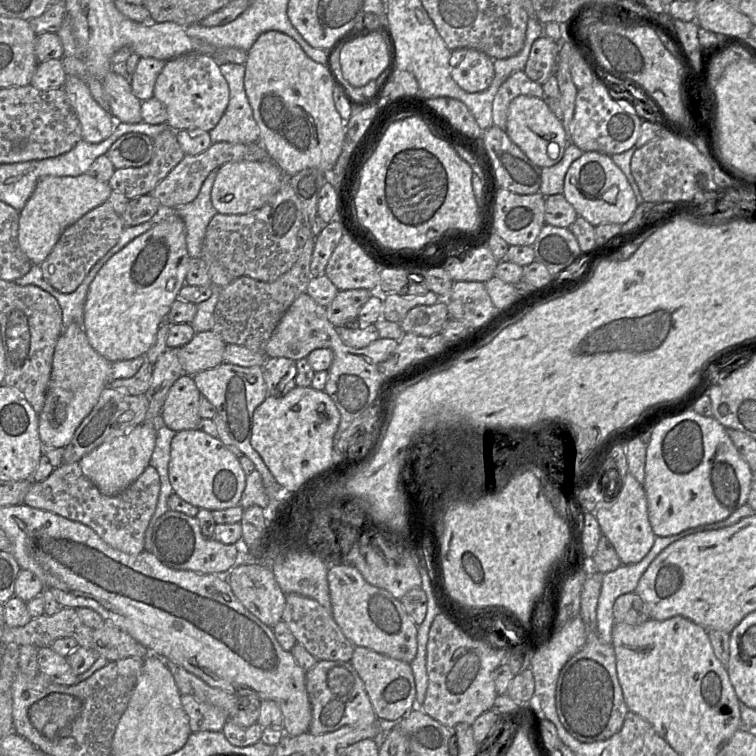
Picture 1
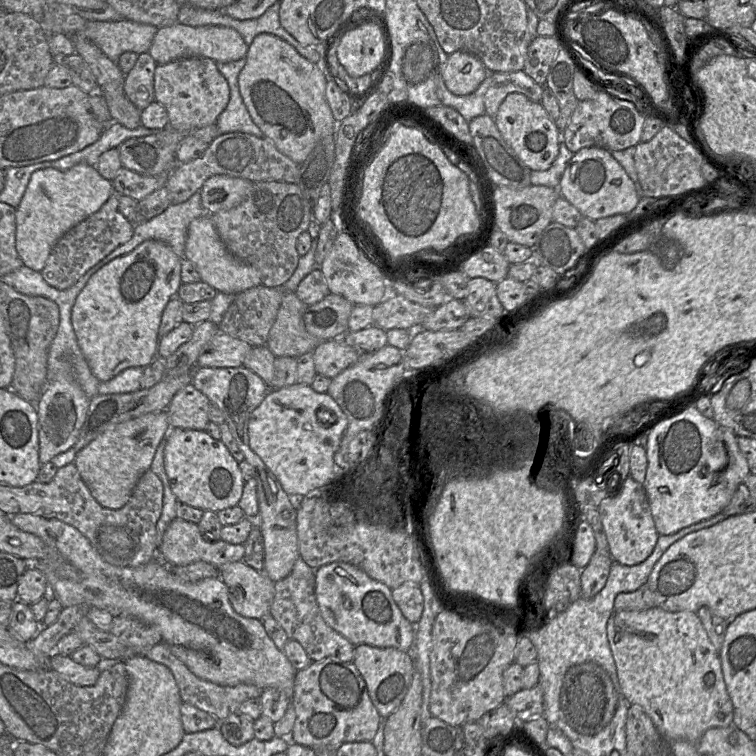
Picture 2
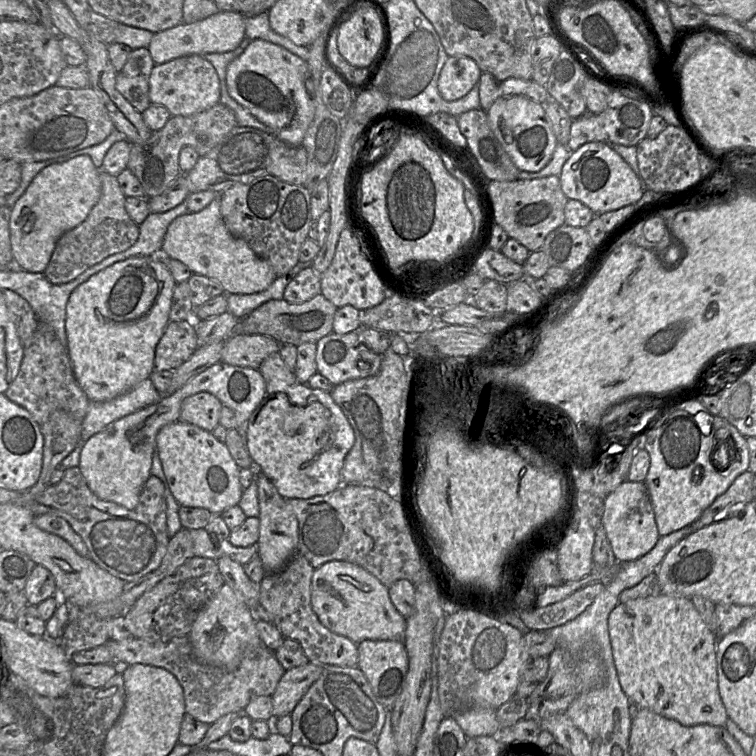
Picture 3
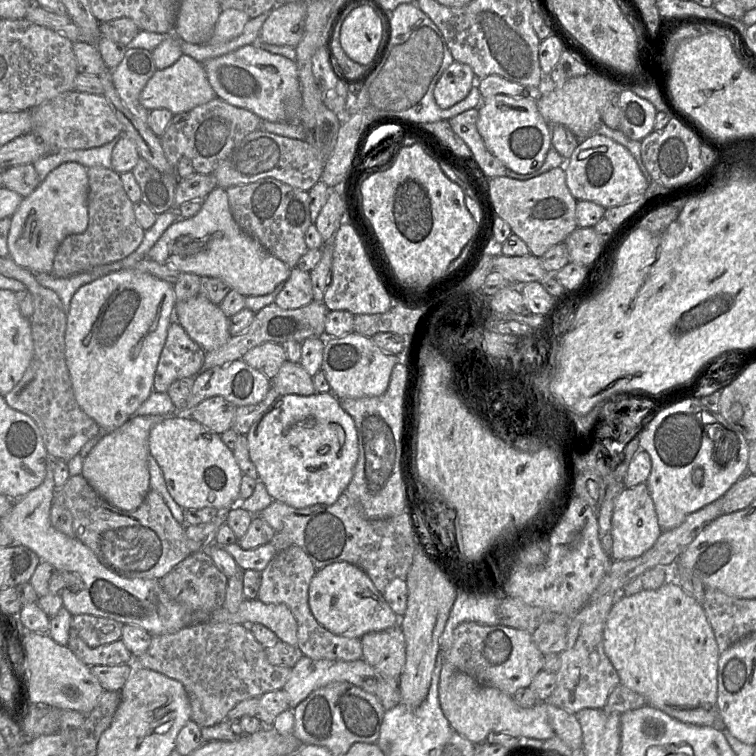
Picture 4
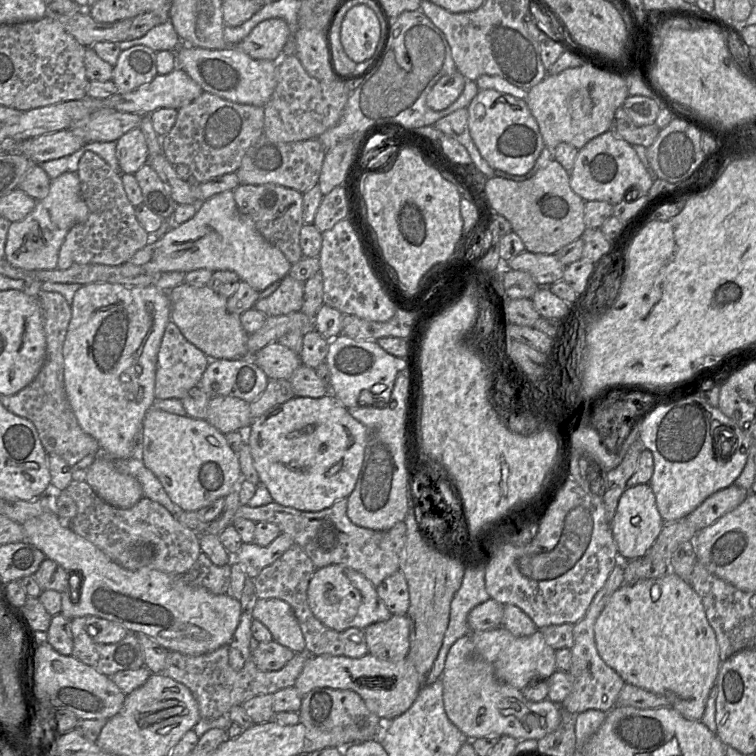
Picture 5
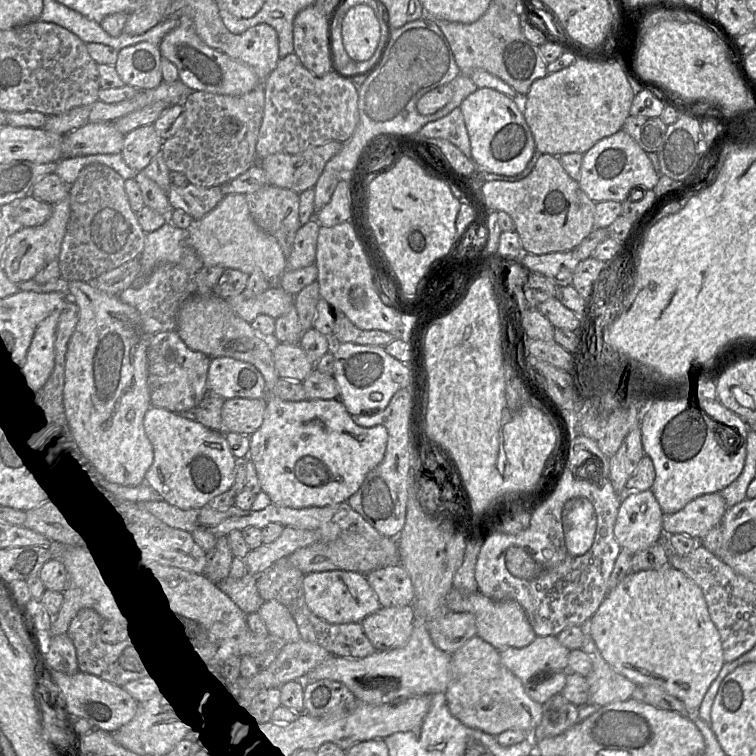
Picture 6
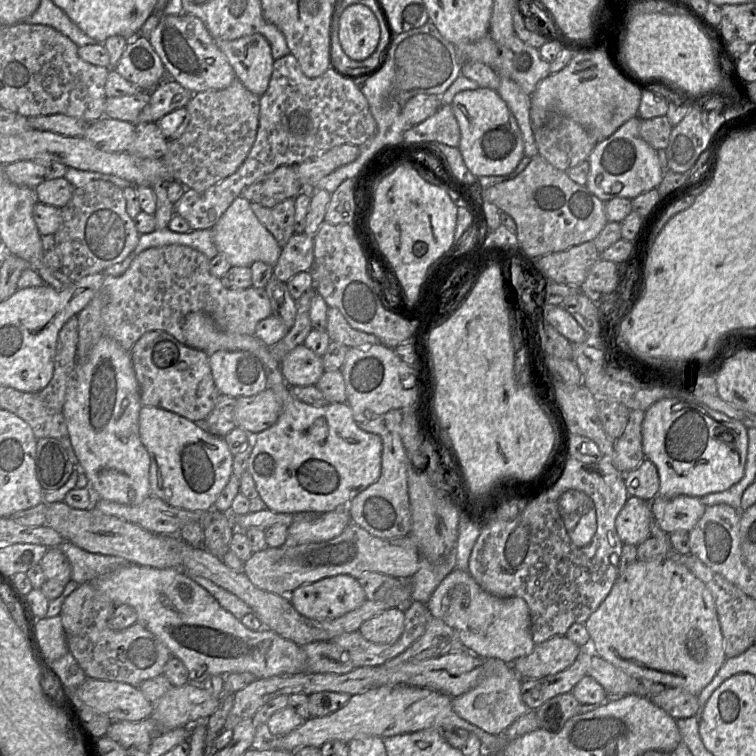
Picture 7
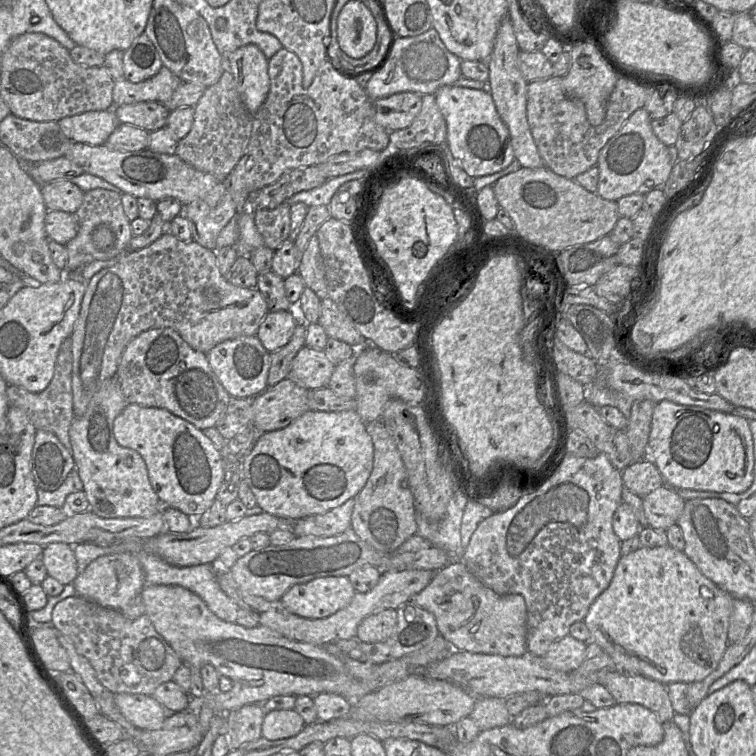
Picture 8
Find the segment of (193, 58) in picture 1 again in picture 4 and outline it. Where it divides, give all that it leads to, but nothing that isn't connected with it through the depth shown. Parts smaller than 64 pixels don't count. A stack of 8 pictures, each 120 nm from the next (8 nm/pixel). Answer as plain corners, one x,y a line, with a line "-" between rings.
183,54
170,67
155,71
141,91
139,102
149,111
167,109
176,115
206,104
216,97
217,95
207,79
203,64

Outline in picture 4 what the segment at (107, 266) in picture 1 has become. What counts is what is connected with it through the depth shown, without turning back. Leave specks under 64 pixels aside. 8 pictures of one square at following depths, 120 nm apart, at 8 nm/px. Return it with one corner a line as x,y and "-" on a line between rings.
133,269
99,277
74,293
65,331
66,364
79,406
103,432
125,424
154,390
154,375
168,327
174,319
175,304
173,284

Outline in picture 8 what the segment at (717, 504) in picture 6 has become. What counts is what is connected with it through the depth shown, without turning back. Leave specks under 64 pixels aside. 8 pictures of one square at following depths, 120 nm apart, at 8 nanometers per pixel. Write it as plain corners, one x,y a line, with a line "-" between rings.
662,485
642,499
647,525
655,530
666,531
677,524
685,506
685,500
669,485

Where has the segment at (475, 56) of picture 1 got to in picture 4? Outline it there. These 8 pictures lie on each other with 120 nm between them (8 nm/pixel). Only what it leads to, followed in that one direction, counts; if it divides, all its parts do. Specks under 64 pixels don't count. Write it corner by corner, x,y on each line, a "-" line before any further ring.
454,61
443,71
435,85
435,102
440,108
448,109
464,100
476,83
477,77
472,68

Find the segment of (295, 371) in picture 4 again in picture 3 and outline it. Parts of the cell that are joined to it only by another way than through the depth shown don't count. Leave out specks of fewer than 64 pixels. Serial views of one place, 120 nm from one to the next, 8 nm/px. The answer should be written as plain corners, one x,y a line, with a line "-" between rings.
278,352
269,354
261,363
258,370
266,384
266,395
282,392
299,383
294,371
290,370

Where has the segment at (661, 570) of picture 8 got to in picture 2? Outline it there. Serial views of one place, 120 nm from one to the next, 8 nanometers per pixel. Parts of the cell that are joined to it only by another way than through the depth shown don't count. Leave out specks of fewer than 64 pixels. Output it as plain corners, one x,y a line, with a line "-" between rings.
659,607
614,611
607,623
607,638
623,696
629,704
643,708
666,740
697,742
708,729
732,724
734,706
727,692
720,652
711,643
696,612
670,612

